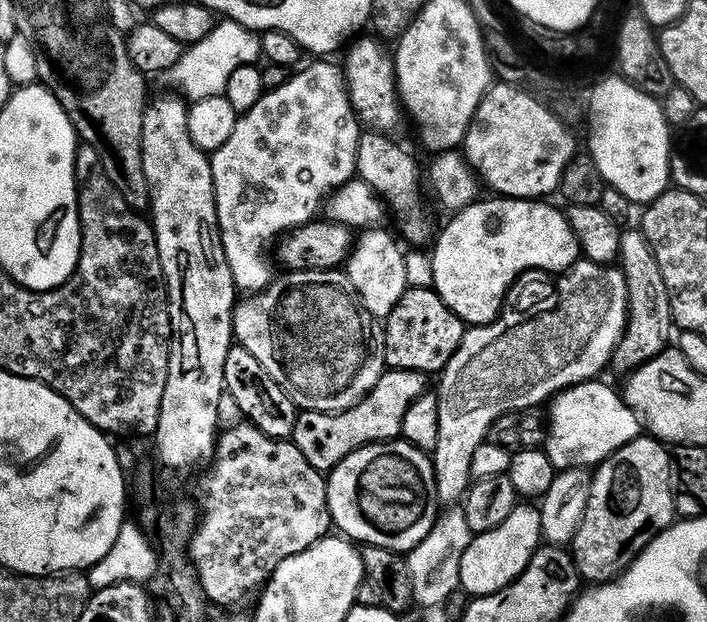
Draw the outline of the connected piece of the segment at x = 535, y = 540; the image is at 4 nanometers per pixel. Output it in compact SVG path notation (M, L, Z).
M524 502L517 503L516 508L510 510L510 514L506 514L505 520L494 526L494 530L477 532L473 535L472 541L462 554L459 587L463 591L468 591L469 597L485 596L502 590L518 574L522 574L526 562L530 562L530 558L541 543L539 507L532 505L531 508Z

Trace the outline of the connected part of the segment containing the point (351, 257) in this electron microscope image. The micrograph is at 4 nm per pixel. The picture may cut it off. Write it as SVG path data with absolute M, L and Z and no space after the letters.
M368 226L355 237L352 250L348 253L346 271L354 290L366 310L377 318L387 318L392 308L402 298L404 289L409 287L408 264L404 261L405 249L398 243L391 231L383 232L380 226Z

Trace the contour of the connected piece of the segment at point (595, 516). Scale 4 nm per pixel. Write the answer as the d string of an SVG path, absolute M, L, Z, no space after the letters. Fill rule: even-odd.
M640 434L614 450L591 473L585 512L570 543L581 581L613 580L642 549L673 523L674 465L669 449L651 434Z

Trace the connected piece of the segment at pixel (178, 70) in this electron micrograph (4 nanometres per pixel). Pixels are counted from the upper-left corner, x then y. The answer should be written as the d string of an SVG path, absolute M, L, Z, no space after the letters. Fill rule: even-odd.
M227 18L215 23L204 39L191 43L185 50L171 66L168 80L191 101L221 95L230 74L240 65L255 63L261 55L259 35Z

